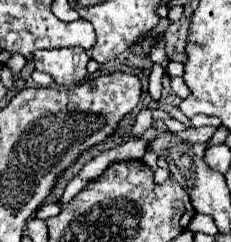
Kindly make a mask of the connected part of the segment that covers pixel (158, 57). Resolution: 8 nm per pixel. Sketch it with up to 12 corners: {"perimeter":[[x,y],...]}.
{"perimeter":[[164,35],[150,51],[154,63],[162,63],[166,71],[168,59],[164,51]]}

